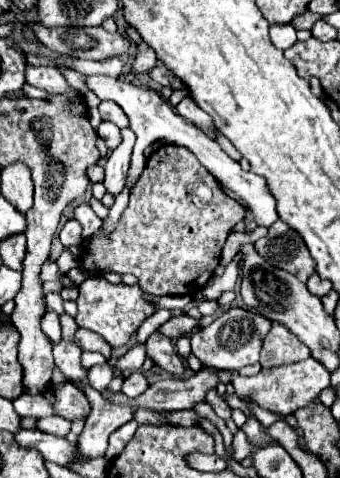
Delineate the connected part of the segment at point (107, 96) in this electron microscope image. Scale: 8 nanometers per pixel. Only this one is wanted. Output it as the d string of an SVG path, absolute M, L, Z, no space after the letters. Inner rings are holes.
M86 76L86 82L88 82L88 88L100 98L100 100L114 100L128 116L130 120L130 128L136 132L138 140L136 140L136 146L134 146L134 154L132 154L132 166L130 166L130 172L128 172L128 182L126 182L126 188L120 192L120 196L116 196L116 202L114 206L110 208L110 214L108 218L104 220L102 224L102 230L108 234L114 230L120 214L124 212L126 204L128 204L128 190L130 190L130 184L136 182L136 178L142 174L144 170L144 148L148 148L152 142L156 140L164 140L166 144L176 144L176 146L184 146L188 148L198 160L200 164L222 184L226 186L228 190L232 190L236 196L240 196L248 210L254 214L254 220L258 226L272 226L272 222L278 220L278 212L276 212L276 198L268 192L268 184L262 176L256 176L254 172L244 172L240 168L238 162L234 162L228 154L222 152L222 148L210 138L206 136L200 128L196 128L194 124L186 122L178 112L174 112L174 108L168 104L168 100L164 100L156 90L150 90L146 86L138 86L138 84L128 84L120 78L108 78L108 76Z

